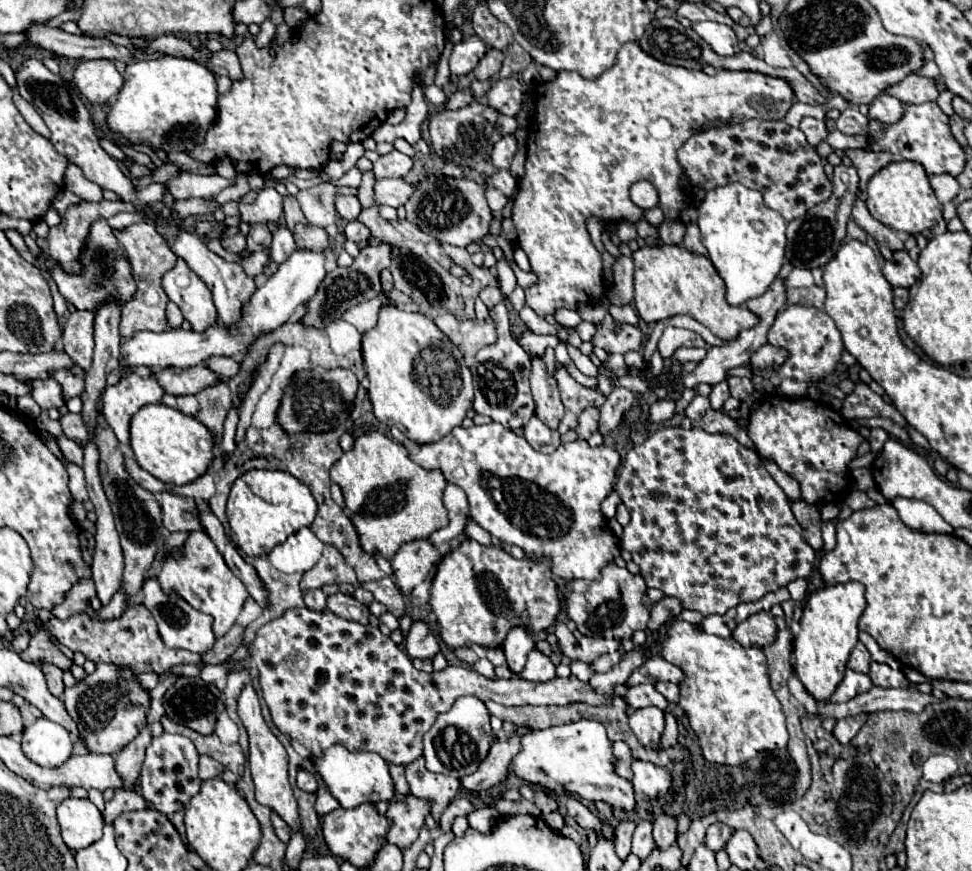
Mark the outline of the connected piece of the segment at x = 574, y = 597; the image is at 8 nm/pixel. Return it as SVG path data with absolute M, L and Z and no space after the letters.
M607 563L601 569L599 581L569 581L563 587L567 617L577 625L577 629L587 637L605 639L631 639L635 631L647 629L649 609L645 603L645 581L641 575L631 575L627 569Z

